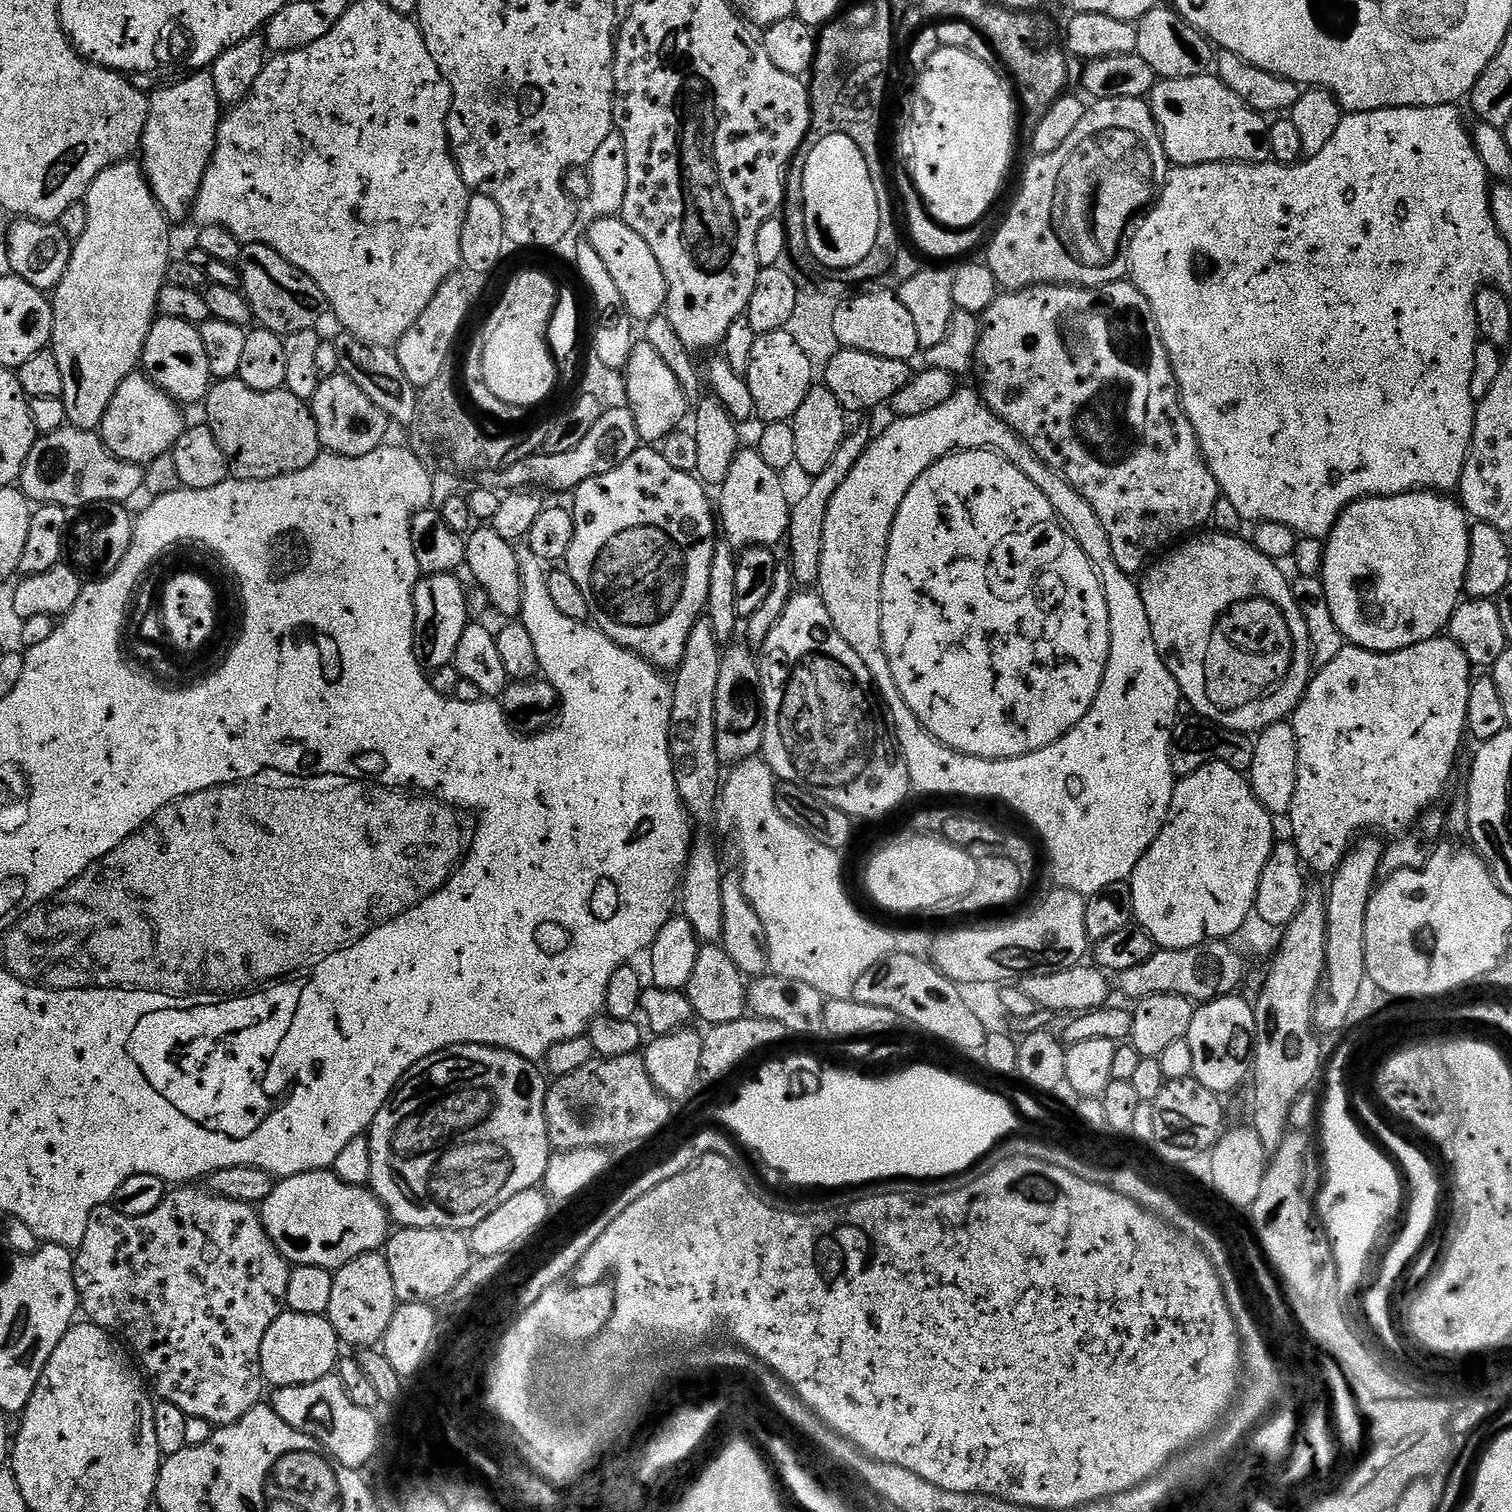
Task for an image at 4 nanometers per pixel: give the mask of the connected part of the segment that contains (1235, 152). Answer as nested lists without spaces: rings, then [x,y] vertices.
[[[1215,74],[1160,80],[1153,86],[1150,103],[1164,152],[1173,165],[1266,164],[1272,160],[1269,121],[1246,106]]]

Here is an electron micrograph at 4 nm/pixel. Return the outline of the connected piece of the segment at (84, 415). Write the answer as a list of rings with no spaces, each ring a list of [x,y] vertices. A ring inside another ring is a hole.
[[[129,158],[120,164],[115,164],[106,170],[102,170],[102,174],[98,174],[98,178],[94,178],[94,182],[88,187],[88,195],[86,197],[88,206],[86,234],[82,234],[82,238],[74,241],[72,257],[68,263],[66,274],[62,278],[60,285],[54,290],[54,295],[50,300],[52,305],[52,342],[50,350],[54,354],[54,358],[58,358],[58,366],[62,369],[62,394],[60,399],[64,401],[66,406],[68,424],[71,427],[81,428],[87,432],[96,432],[99,429],[100,424],[104,420],[106,410],[114,398],[114,394],[118,394],[118,386],[122,386],[122,382],[126,382],[126,378],[133,375],[141,367],[146,338],[150,334],[152,323],[158,319],[156,303],[168,279],[168,265],[170,257],[173,255],[173,253],[171,254],[172,240],[168,237],[170,221],[165,216],[164,211],[160,209],[159,202],[154,198],[152,187],[149,186],[148,180],[144,177],[143,167],[137,161],[135,164],[134,161],[135,159]]]

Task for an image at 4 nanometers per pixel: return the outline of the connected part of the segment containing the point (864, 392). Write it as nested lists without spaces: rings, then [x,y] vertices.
[[[841,348],[835,354],[828,365],[822,369],[823,387],[838,398],[838,402],[844,407],[845,413],[868,412],[879,404],[887,405],[906,382],[910,382],[914,375],[913,365],[907,360],[895,360],[894,358],[882,358],[874,354],[866,354],[862,350],[853,348]]]

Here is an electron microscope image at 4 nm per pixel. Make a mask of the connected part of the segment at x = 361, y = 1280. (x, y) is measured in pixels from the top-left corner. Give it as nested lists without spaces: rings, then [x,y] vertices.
[[[368,1252],[365,1256],[354,1258],[349,1264],[335,1269],[332,1281],[334,1290],[330,1290],[330,1306],[326,1315],[341,1345],[348,1347],[349,1344],[352,1350],[379,1345],[398,1307],[394,1278],[390,1278],[390,1266],[384,1255]]]

